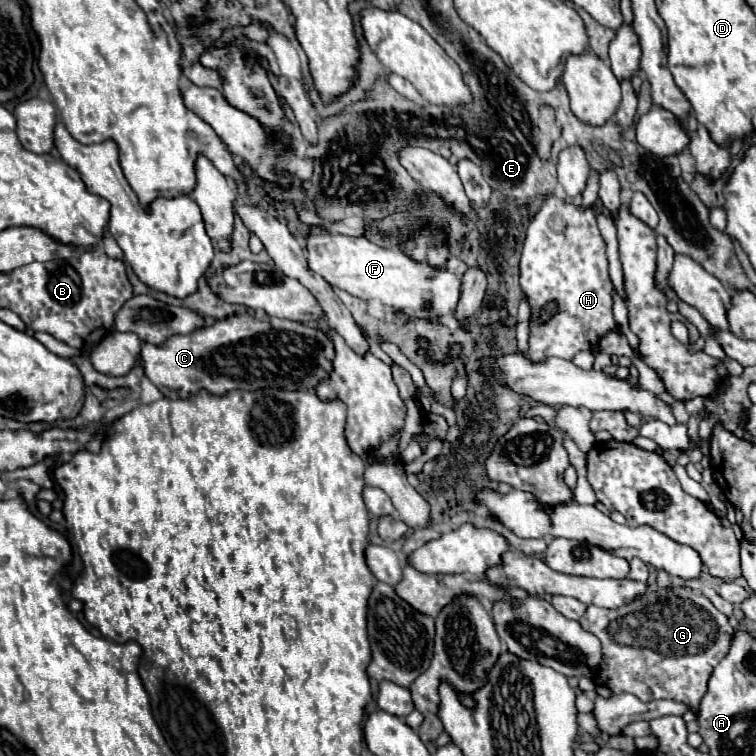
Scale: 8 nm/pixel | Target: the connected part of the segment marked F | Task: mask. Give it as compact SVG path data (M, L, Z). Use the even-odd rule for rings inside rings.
M325 230L309 234L305 238L305 250L309 256L309 268L313 272L323 276L331 286L341 288L361 300L377 298L387 306L419 316L451 316L455 312L459 278L449 270L435 270L427 264L417 264L401 250L381 248L369 242L365 236L351 238Z

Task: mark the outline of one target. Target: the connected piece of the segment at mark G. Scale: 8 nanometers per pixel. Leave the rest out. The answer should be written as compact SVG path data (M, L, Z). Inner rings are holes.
M685 586L655 592L647 588L647 594L637 600L613 610L589 606L579 618L579 624L603 644L605 686L615 694L629 692L643 702L669 698L699 710L707 676L731 646L735 630L729 618Z

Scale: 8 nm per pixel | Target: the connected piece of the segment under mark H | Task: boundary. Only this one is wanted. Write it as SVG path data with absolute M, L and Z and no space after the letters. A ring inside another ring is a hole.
M547 196L527 228L527 238L525 238L519 270L521 270L521 276L519 276L521 292L531 308L527 356L533 362L545 362L547 358L573 360L573 356L583 350L595 350L599 340L605 334L617 330L617 322L613 318L613 286L607 272L605 240L599 232L597 212L593 206L581 208L581 206L565 202L563 198ZM549 304L553 304L553 310L549 318L541 322L539 318Z

